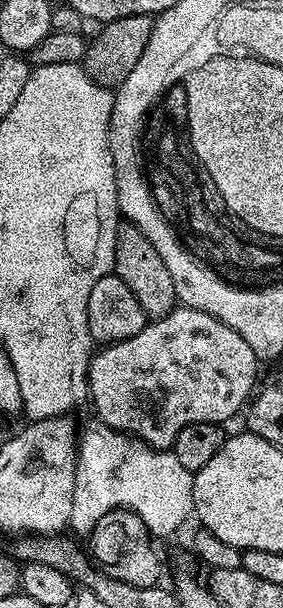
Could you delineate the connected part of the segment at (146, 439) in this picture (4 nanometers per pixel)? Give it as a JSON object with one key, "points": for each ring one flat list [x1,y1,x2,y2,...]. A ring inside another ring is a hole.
{"points":[[178,305,162,319,146,322,145,328,135,333,135,337,92,352,88,398,91,403,93,399,100,422,141,440,156,451,163,451,172,448,183,425,195,425,199,421,224,424,241,406,242,410,258,386,257,366,257,355,251,353,251,345,247,345,235,329,227,329,227,325,211,317,211,313,199,313,199,309]]}

